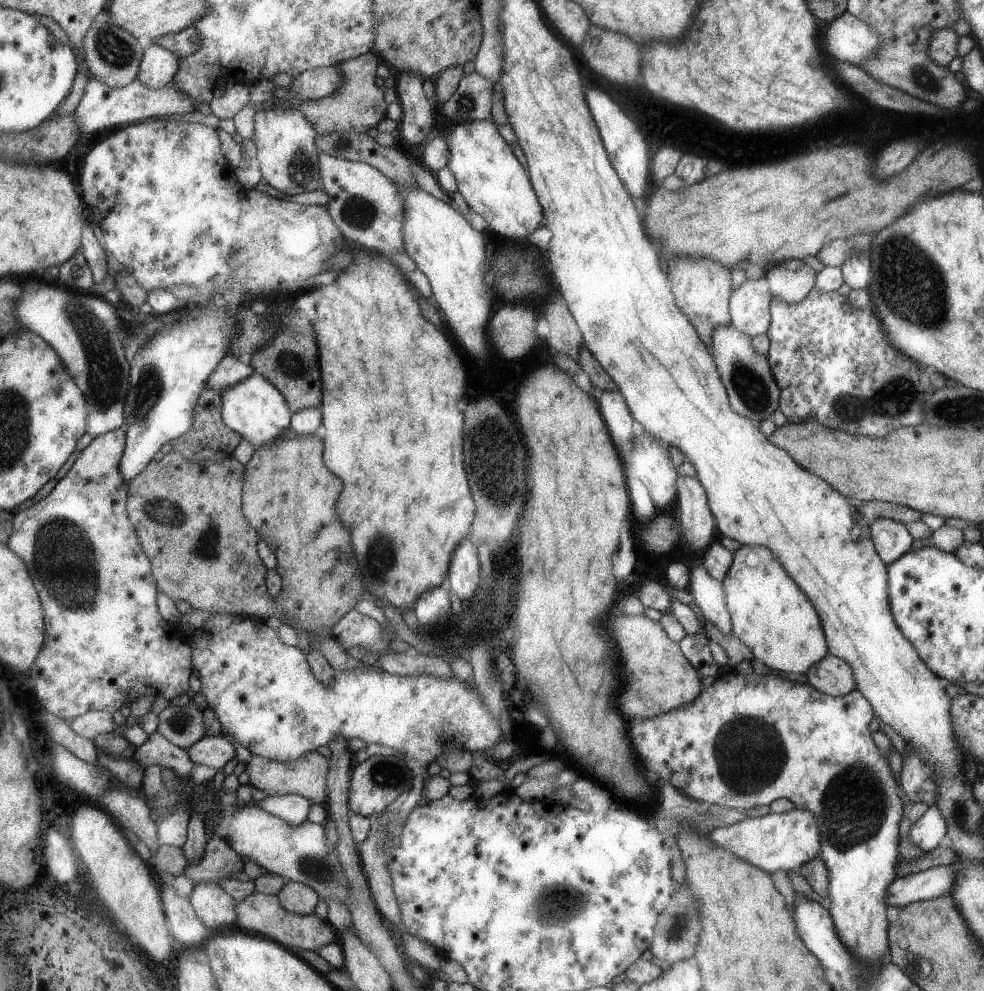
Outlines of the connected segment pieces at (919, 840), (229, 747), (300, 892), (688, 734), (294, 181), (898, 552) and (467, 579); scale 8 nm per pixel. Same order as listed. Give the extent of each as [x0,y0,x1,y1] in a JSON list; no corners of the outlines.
[[909,805,947,853],[186,736,236,768],[277,881,320,915],[630,671,904,965],[252,105,323,196],[869,517,914,565],[450,540,480,600]]

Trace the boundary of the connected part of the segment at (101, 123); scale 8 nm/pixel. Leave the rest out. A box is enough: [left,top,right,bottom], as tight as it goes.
[73,70,196,134]

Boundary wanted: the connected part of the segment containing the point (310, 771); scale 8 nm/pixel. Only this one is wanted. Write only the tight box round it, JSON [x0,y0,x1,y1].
[245,751,329,803]

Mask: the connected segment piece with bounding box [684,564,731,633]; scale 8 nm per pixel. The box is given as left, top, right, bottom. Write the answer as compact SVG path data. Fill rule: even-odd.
M696 564L690 570L689 586L684 593L694 598L706 621L712 621L723 633L729 633L731 614L722 582L712 578L703 564Z

